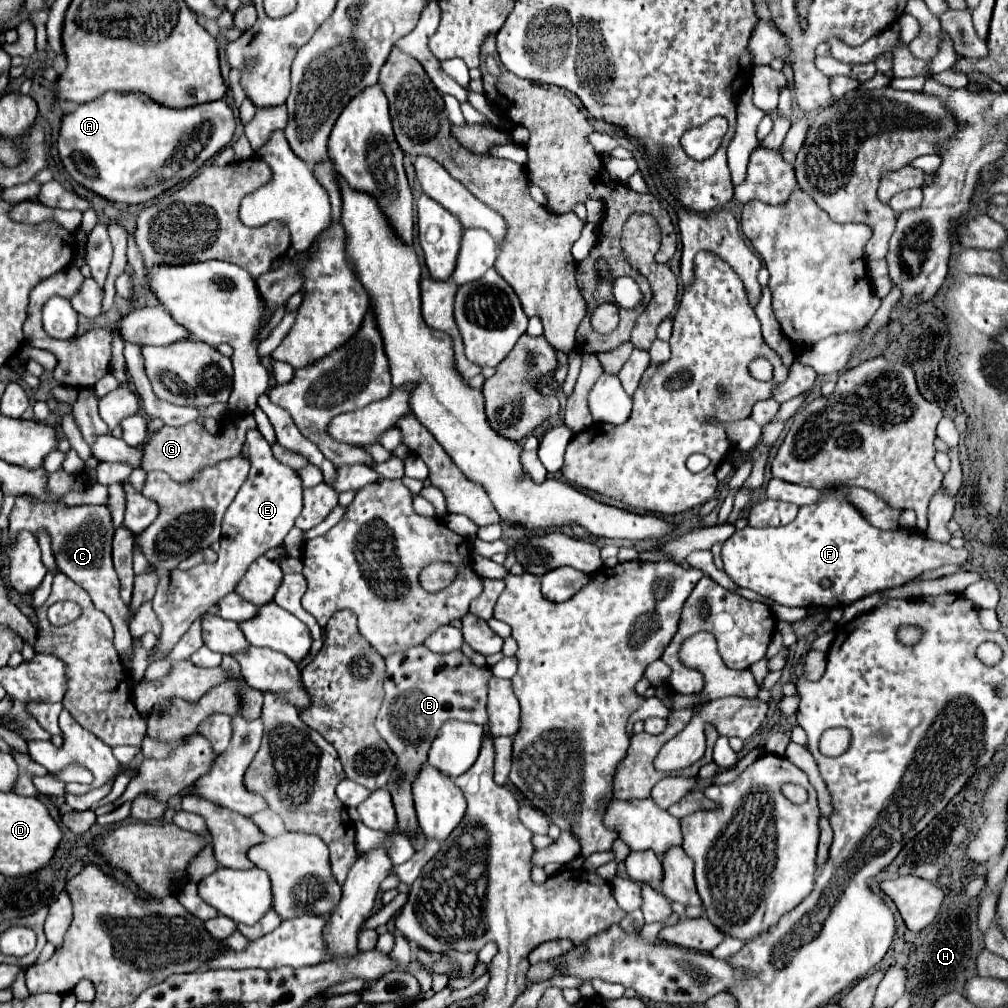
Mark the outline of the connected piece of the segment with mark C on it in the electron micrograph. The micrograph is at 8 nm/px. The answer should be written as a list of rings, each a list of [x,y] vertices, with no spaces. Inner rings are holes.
[[[18,497],[16,499],[16,505],[14,505],[14,511],[10,513],[10,533],[14,535],[16,531],[30,531],[30,533],[36,533],[38,529],[46,529],[52,537],[52,553],[54,553],[54,559],[56,559],[56,565],[58,569],[68,575],[74,583],[78,583],[82,589],[88,591],[88,595],[92,597],[96,609],[100,609],[105,613],[114,628],[114,645],[119,654],[130,654],[133,651],[133,638],[129,631],[130,623],[130,609],[122,600],[120,596],[120,581],[116,577],[116,571],[112,567],[112,559],[110,559],[110,547],[112,547],[112,535],[114,535],[114,527],[112,527],[112,521],[110,521],[110,515],[108,515],[108,509],[106,505],[80,505],[80,507],[64,507],[56,501],[52,503],[40,503],[40,501],[34,501],[30,497]]]

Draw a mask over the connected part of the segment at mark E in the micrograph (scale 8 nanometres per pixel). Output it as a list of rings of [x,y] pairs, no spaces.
[[[248,431],[240,451],[250,461],[250,473],[240,487],[234,503],[228,507],[221,526],[220,550],[216,563],[202,563],[188,571],[172,569],[166,571],[152,599],[154,613],[160,621],[160,635],[152,651],[148,651],[148,663],[162,661],[174,649],[176,641],[188,631],[192,621],[216,605],[226,593],[234,591],[240,577],[246,573],[252,561],[256,561],[266,549],[282,545],[288,531],[294,527],[302,511],[302,487],[294,469],[282,465],[274,455],[260,431]]]

